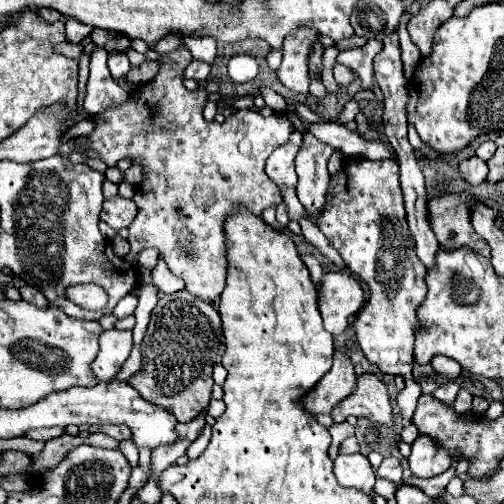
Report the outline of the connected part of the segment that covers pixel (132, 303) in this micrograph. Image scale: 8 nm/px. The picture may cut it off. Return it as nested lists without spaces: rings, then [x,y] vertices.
[[[124,296],[114,308],[114,316],[118,316],[118,318],[128,316],[128,314],[134,312],[134,308],[136,308],[136,298],[134,296]]]

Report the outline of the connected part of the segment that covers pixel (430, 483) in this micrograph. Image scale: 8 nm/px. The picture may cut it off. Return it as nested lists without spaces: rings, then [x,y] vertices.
[[[452,458],[450,468],[448,468],[446,472],[438,474],[436,478],[421,479],[412,476],[404,481],[404,483],[418,486],[428,496],[432,496],[432,498],[444,498],[444,488],[446,488],[446,484],[450,482],[450,478],[456,474],[456,464],[458,464],[458,458]]]

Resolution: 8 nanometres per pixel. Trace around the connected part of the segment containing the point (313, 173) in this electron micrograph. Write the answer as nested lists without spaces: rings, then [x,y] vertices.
[[[310,132],[304,134],[302,148],[296,156],[296,174],[298,174],[296,196],[302,202],[302,206],[310,218],[318,218],[324,210],[326,190],[328,190],[328,182],[330,182],[326,164],[328,164],[328,158],[332,156],[332,152],[334,150],[328,144],[314,140],[314,136],[310,136]]]

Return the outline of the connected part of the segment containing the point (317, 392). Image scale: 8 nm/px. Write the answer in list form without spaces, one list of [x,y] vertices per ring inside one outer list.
[[[344,352],[334,354],[332,370],[314,386],[308,396],[304,396],[304,406],[310,414],[332,412],[332,408],[350,396],[356,388],[356,372],[350,358]]]

